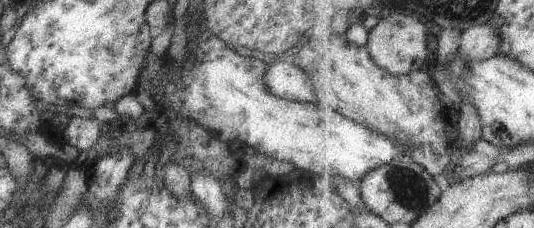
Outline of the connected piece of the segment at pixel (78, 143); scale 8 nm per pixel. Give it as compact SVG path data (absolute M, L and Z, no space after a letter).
M69 118L67 127L61 134L67 146L80 150L92 150L97 140L101 137L101 127L95 118Z

